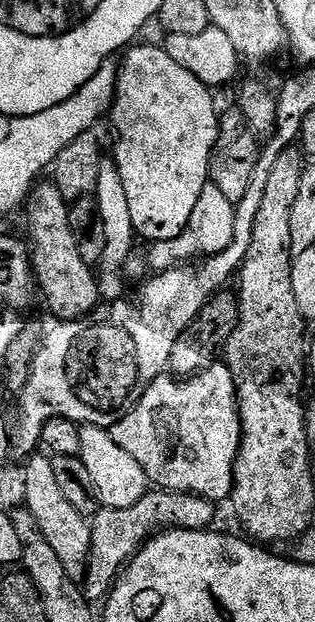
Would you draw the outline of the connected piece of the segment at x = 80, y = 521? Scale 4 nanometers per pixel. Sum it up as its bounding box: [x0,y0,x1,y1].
[22,453,91,581]

